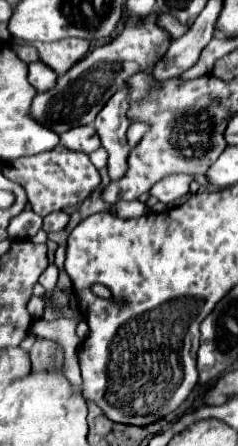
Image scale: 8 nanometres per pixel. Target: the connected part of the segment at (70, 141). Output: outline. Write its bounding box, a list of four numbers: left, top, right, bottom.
[61,125,101,153]

